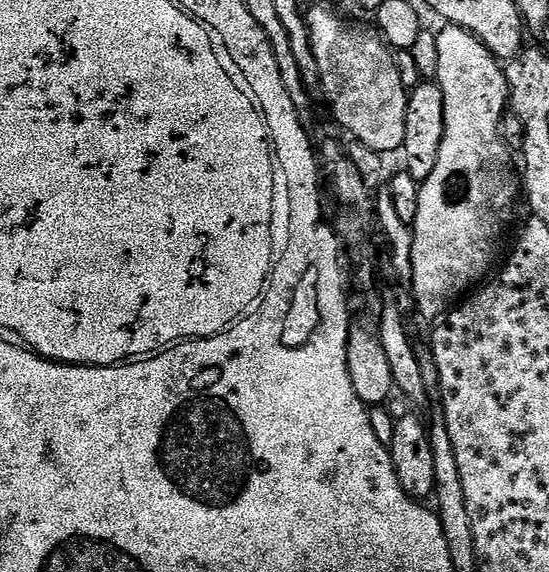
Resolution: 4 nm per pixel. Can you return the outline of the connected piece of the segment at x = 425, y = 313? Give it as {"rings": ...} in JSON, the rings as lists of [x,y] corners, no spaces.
{"rings":[[[452,25],[442,28],[436,32],[439,67],[435,82],[443,93],[445,132],[439,145],[439,161],[435,161],[431,177],[420,184],[418,215],[411,226],[411,294],[415,311],[425,319],[433,319],[432,321],[440,320],[466,292],[476,288],[479,281],[486,278],[484,275],[489,270],[494,270],[493,258],[497,255],[501,234],[513,219],[509,210],[512,209],[513,202],[519,199],[519,179],[518,176],[517,179],[513,176],[513,171],[509,168],[511,151],[501,137],[501,119],[510,106],[509,82],[505,80],[502,64],[467,29]]]}

